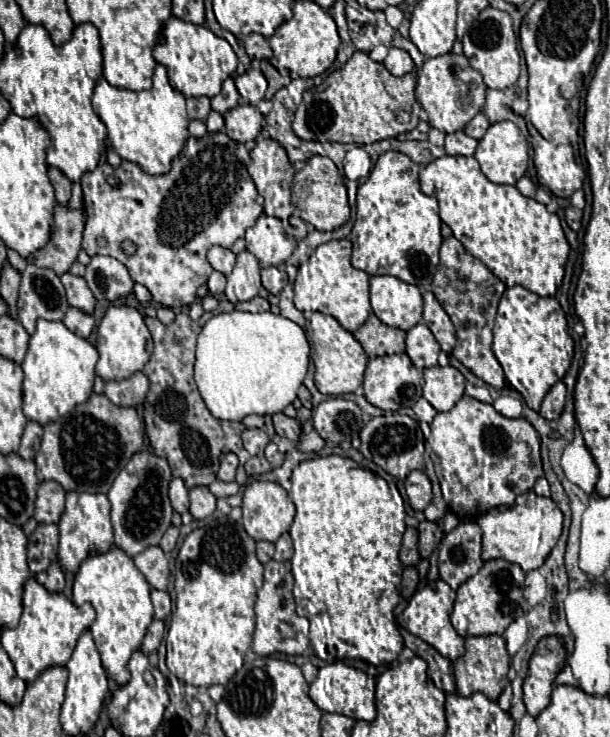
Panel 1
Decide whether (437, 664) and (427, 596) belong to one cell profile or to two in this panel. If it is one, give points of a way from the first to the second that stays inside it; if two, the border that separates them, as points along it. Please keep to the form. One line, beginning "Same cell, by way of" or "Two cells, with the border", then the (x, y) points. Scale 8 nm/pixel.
Two cells, with the border (400, 629), (404, 628), (412, 633), (412, 635), (419, 637), (428, 645), (434, 647), (442, 657), (447, 657), (453, 662)

